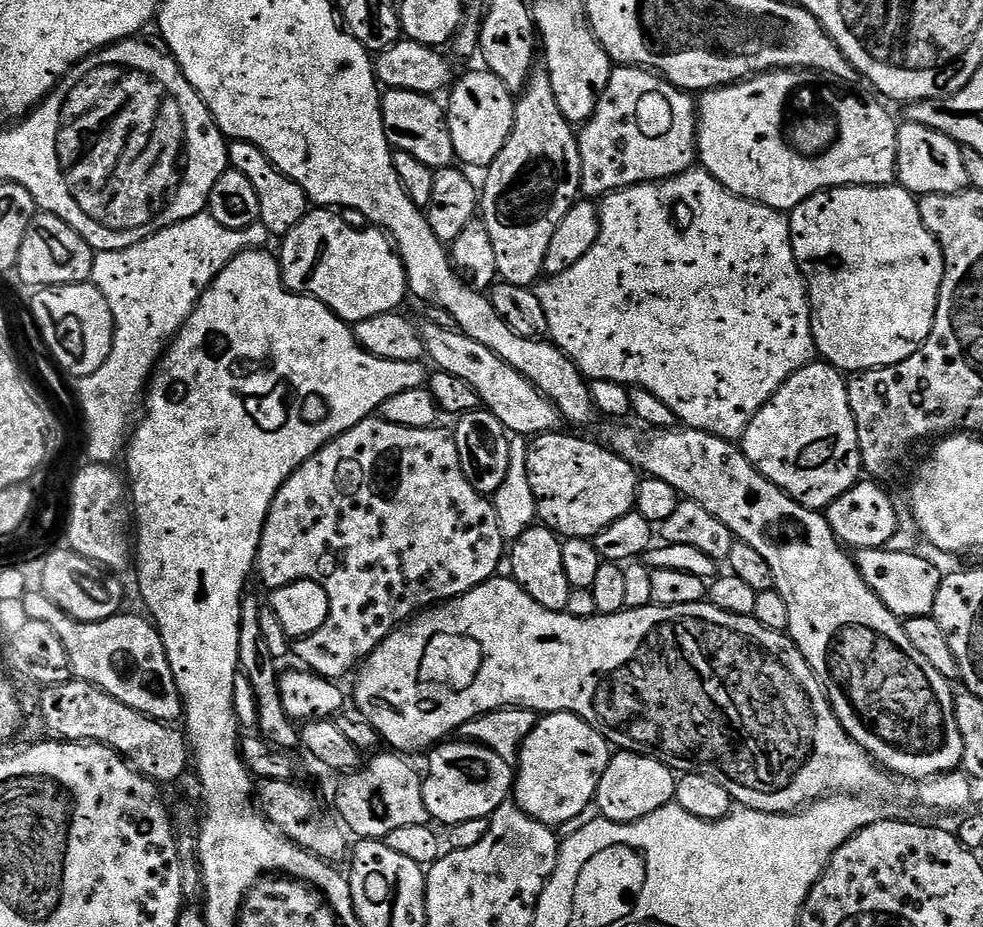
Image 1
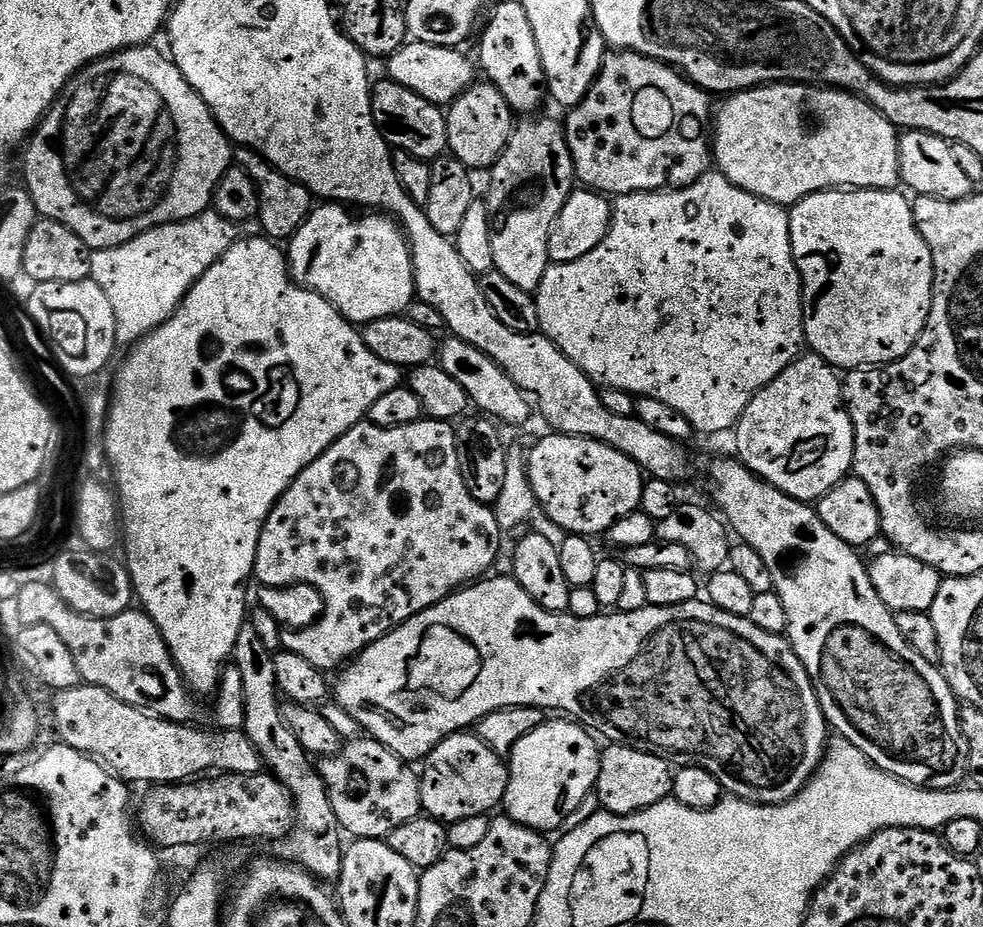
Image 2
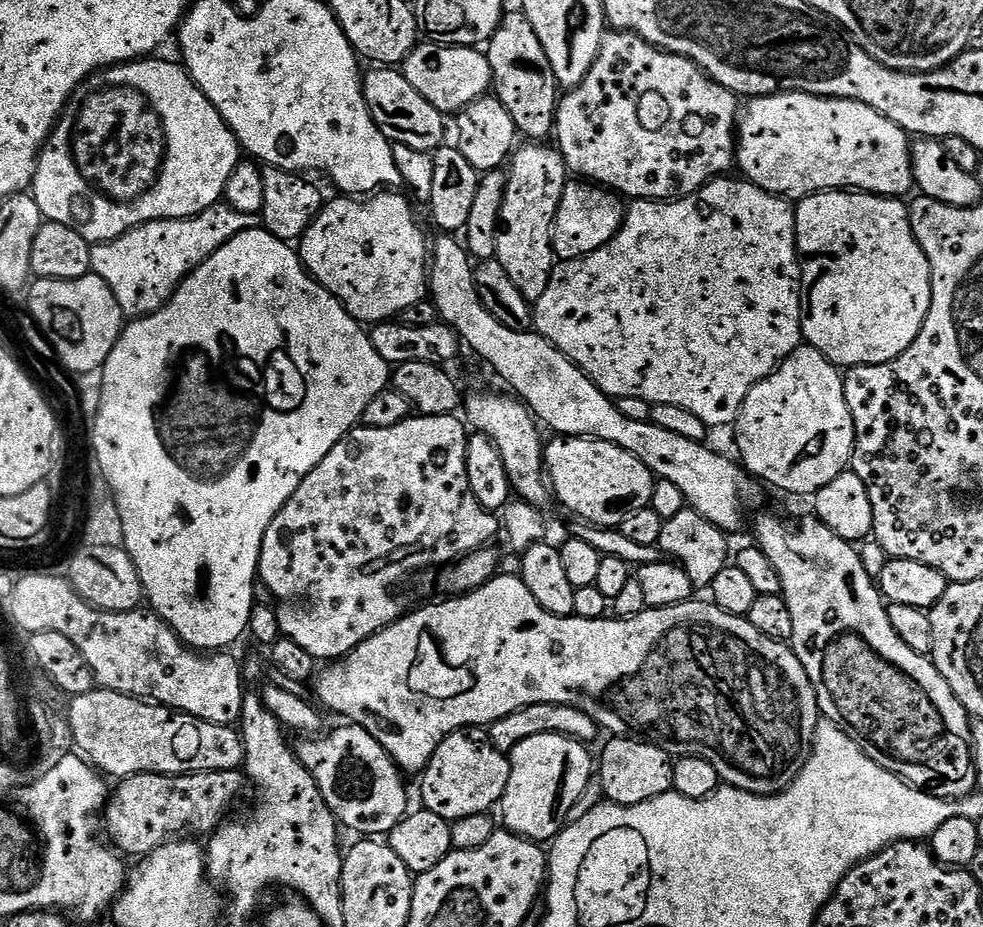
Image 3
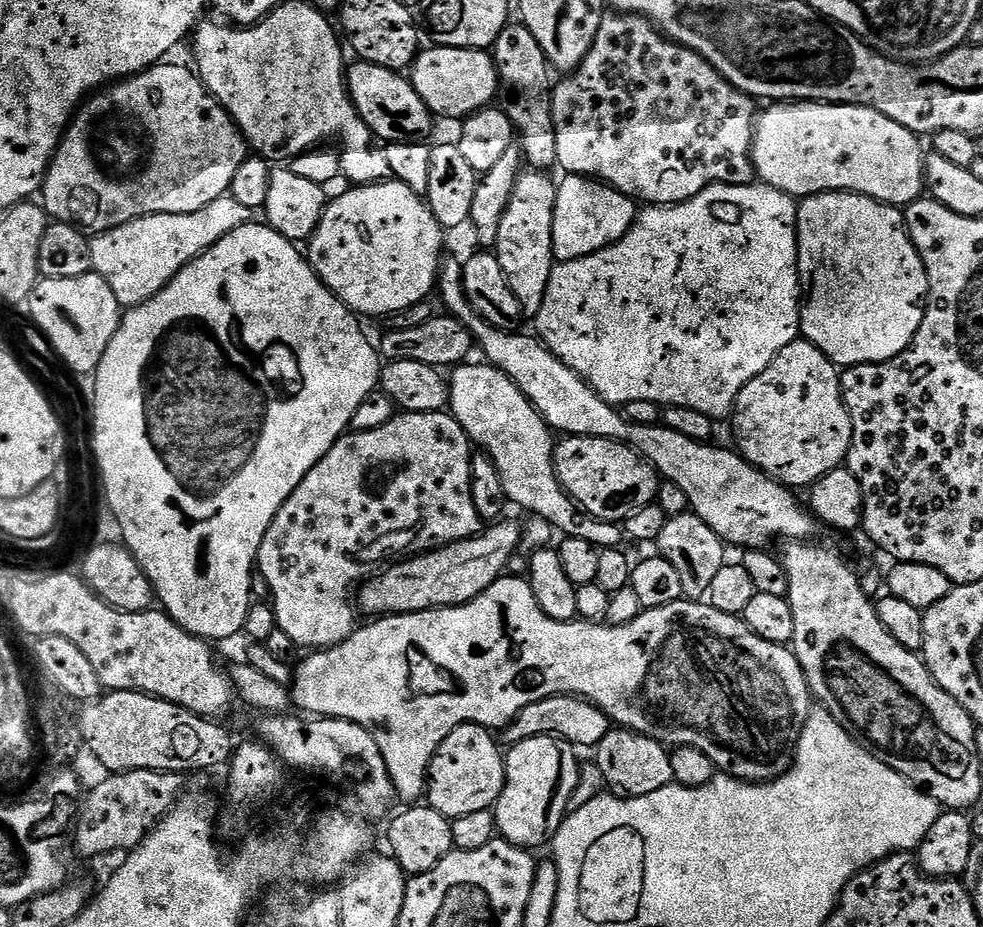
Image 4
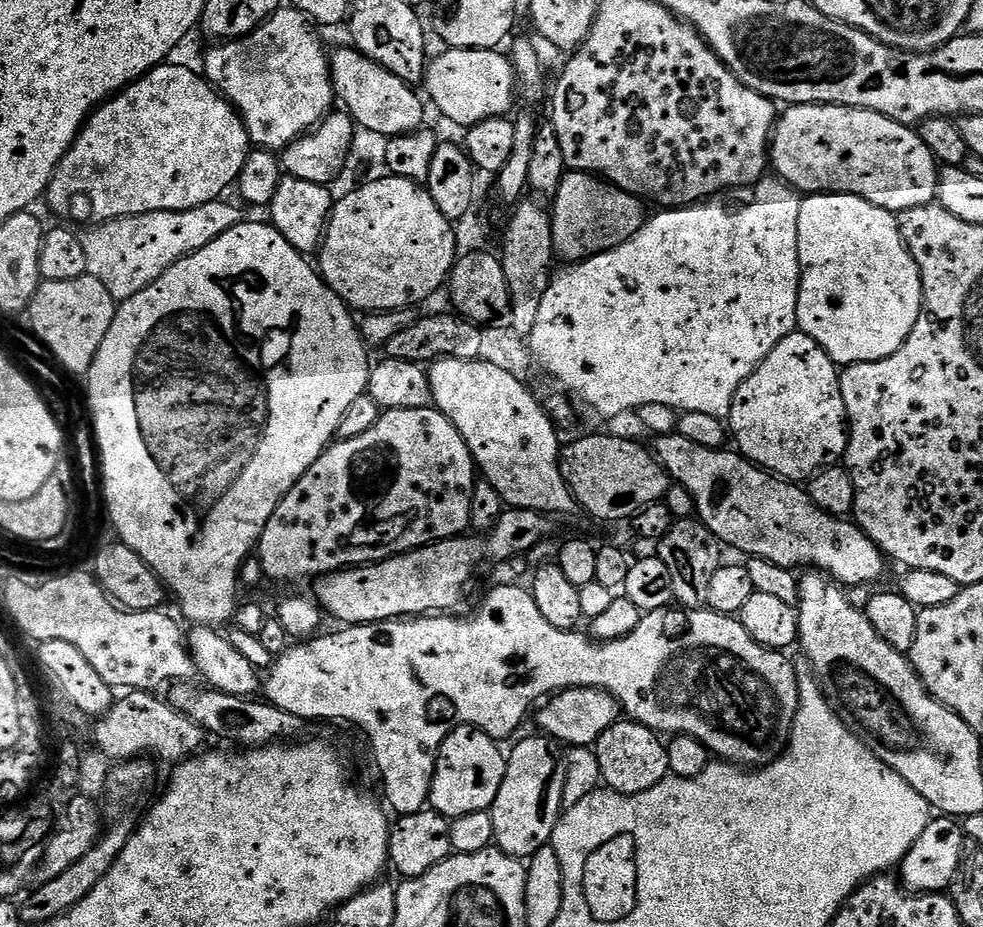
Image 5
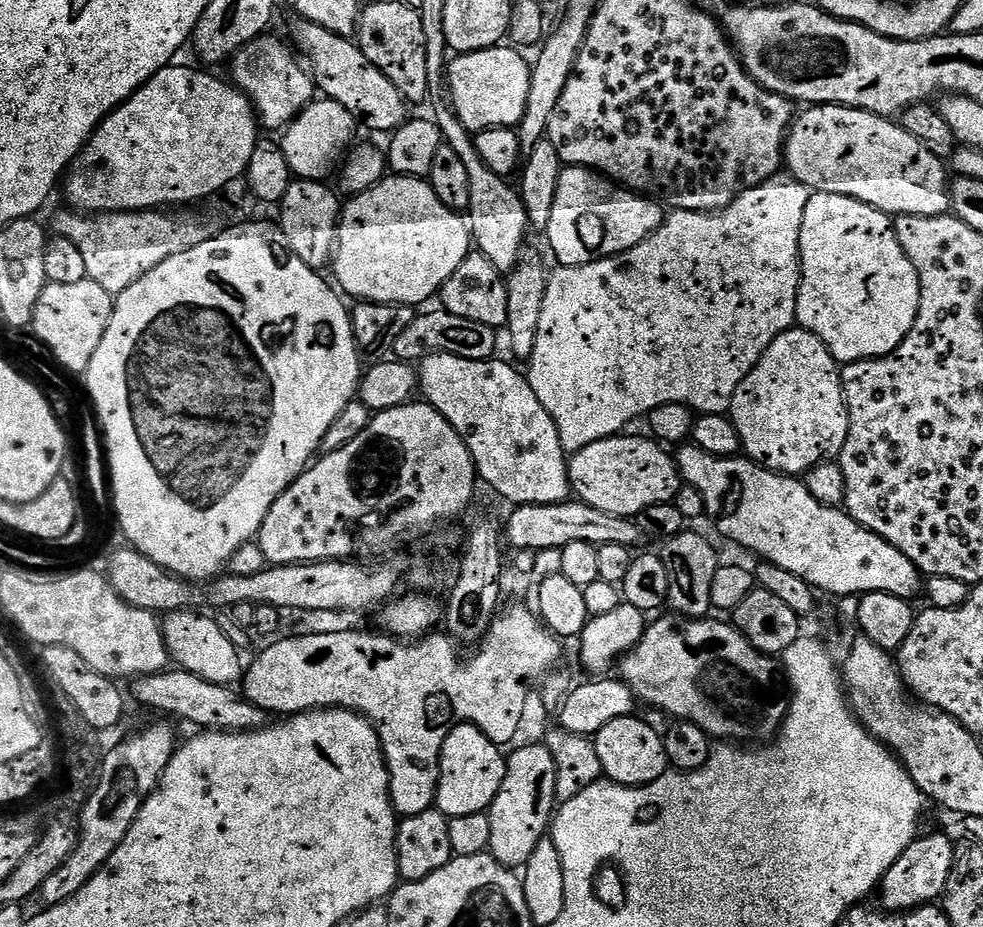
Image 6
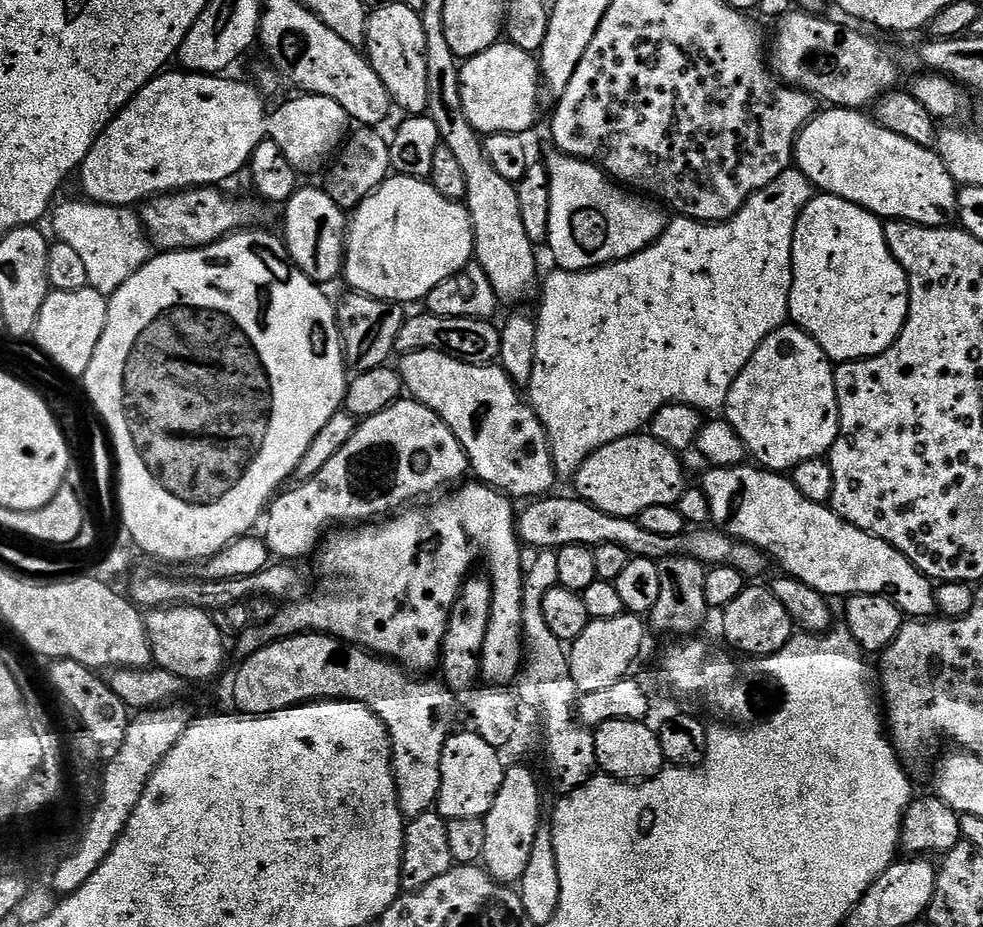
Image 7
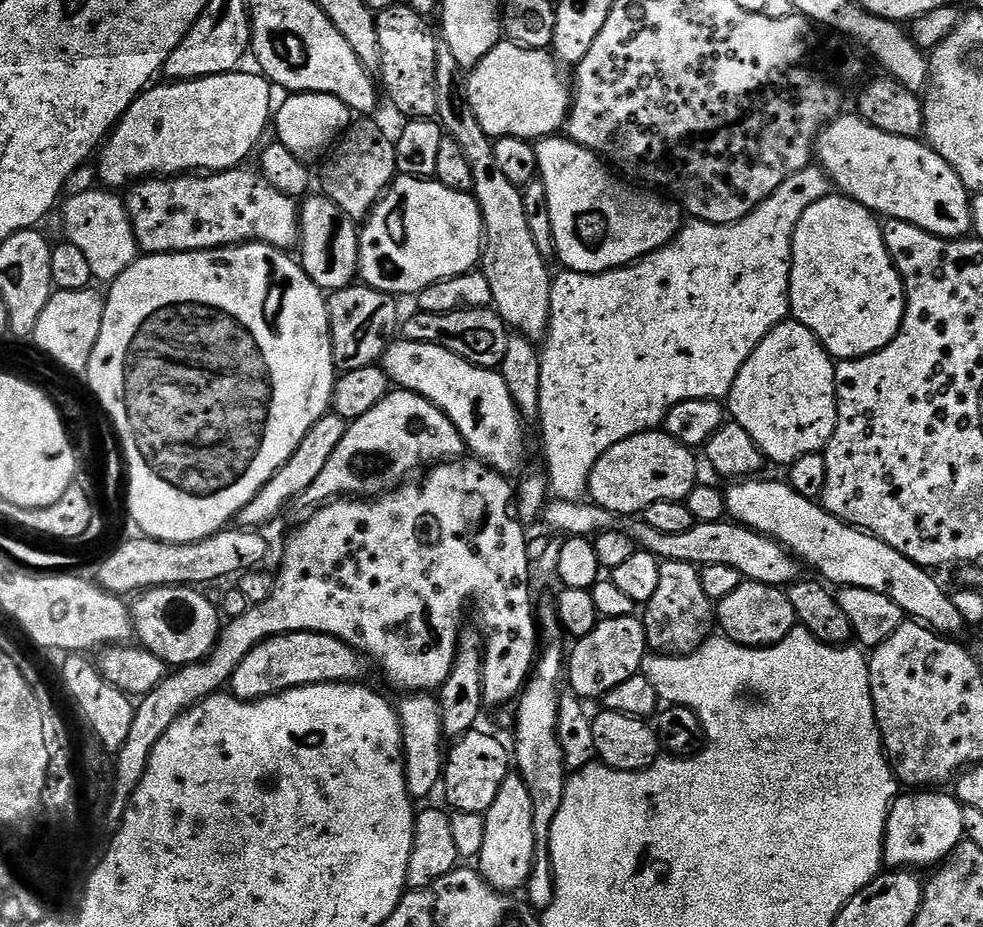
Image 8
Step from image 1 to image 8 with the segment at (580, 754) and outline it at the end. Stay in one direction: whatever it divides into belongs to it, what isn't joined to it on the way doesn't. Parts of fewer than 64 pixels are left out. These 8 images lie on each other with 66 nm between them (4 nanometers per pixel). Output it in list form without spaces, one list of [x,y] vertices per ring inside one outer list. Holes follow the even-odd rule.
[[[509,774],[498,786],[498,798],[488,808],[486,822],[486,842],[478,857],[478,871],[484,881],[499,892],[515,893],[515,888],[523,889],[532,873],[532,861],[536,859],[536,839],[534,838],[534,818],[530,790],[518,774]]]

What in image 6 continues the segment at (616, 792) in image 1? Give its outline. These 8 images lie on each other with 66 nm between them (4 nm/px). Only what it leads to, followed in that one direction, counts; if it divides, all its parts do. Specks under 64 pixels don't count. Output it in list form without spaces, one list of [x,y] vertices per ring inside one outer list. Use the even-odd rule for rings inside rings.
[[[633,714],[626,718],[614,718],[614,722],[606,722],[606,726],[602,726],[594,737],[603,775],[615,784],[625,784],[627,788],[653,784],[670,768],[663,735],[638,717]]]

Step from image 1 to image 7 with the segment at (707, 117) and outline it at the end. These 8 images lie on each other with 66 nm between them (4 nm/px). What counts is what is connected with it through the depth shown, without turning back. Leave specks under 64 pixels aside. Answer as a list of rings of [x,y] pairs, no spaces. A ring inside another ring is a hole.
[[[835,106],[824,111],[813,116],[802,129],[796,139],[794,153],[795,167],[806,174],[813,189],[846,198],[846,202],[854,202],[885,221],[909,220],[911,224],[921,224],[927,228],[946,228],[957,219],[960,211],[958,185],[950,170],[946,170],[944,159],[933,149],[918,146],[918,142],[910,142],[910,138],[902,138],[886,130],[875,119],[868,117],[867,120],[863,111]]]

